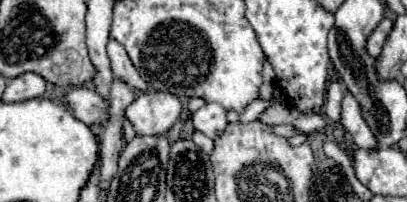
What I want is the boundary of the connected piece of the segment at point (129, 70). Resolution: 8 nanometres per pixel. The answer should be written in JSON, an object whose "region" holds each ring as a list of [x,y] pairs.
{"region":[[[114,39],[108,41],[108,57],[110,57],[110,61],[112,61],[114,77],[124,79],[124,81],[126,81],[132,89],[136,89],[136,91],[146,91],[148,83],[138,75],[136,67],[134,67],[132,61],[128,59],[126,49],[124,49],[118,41],[114,41]]]}

